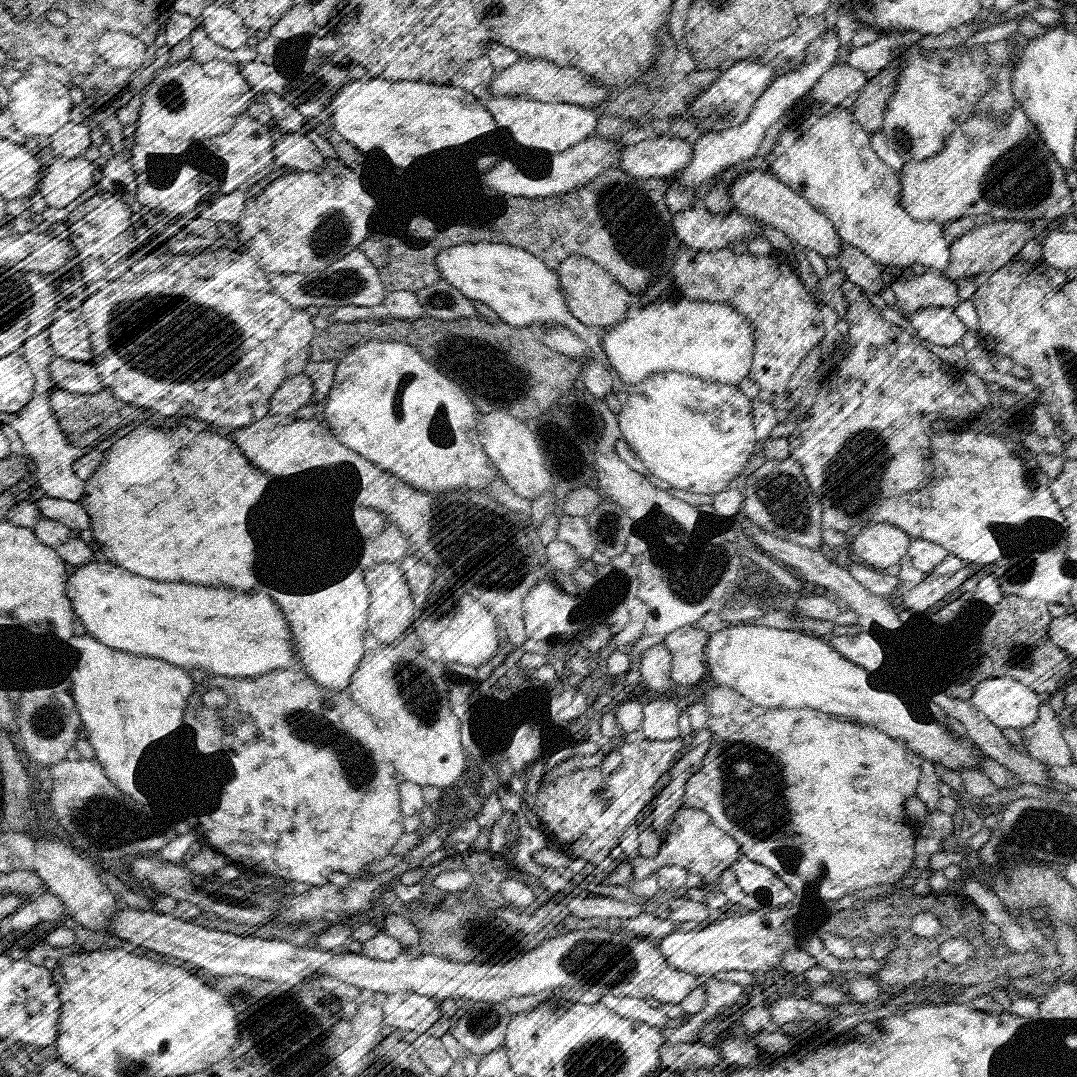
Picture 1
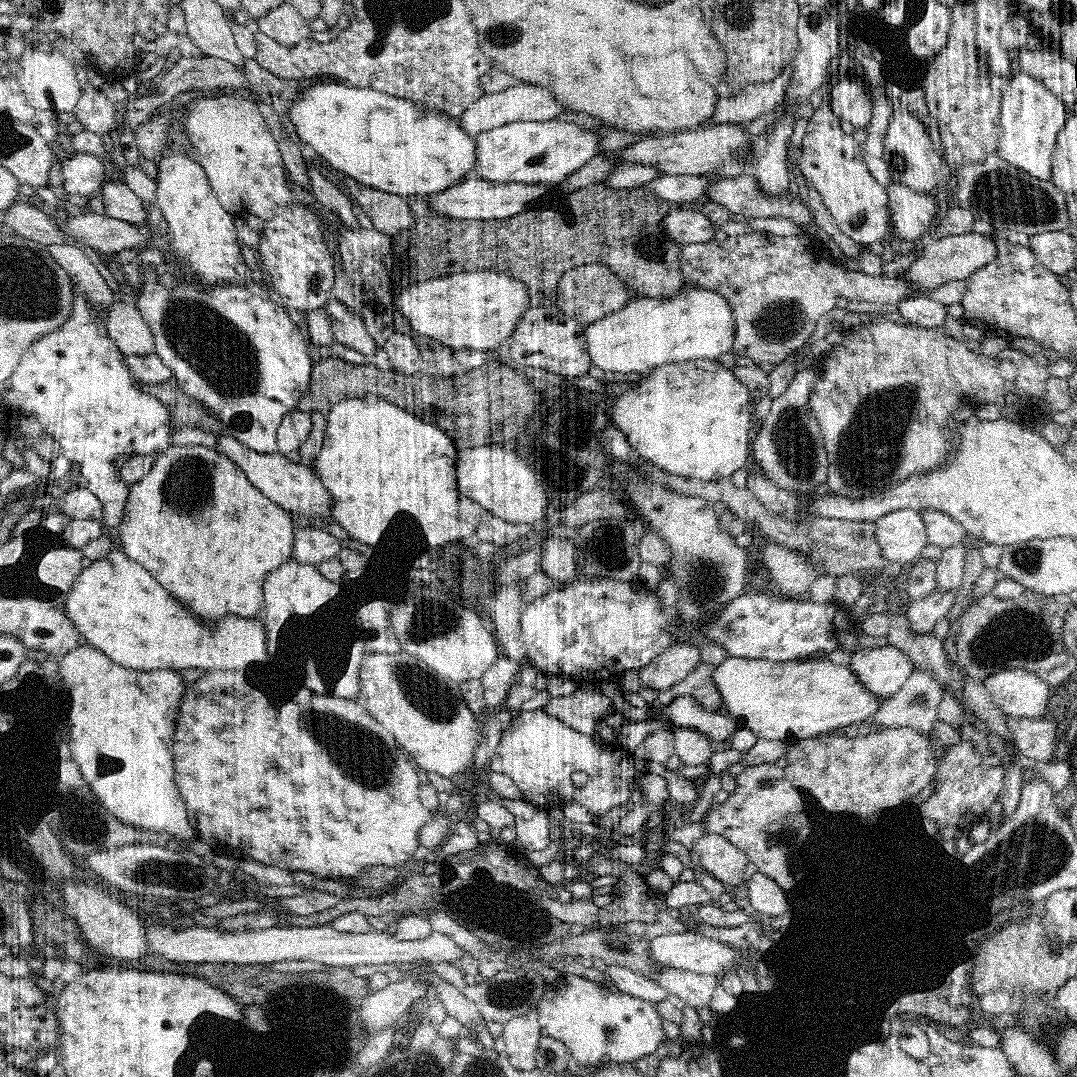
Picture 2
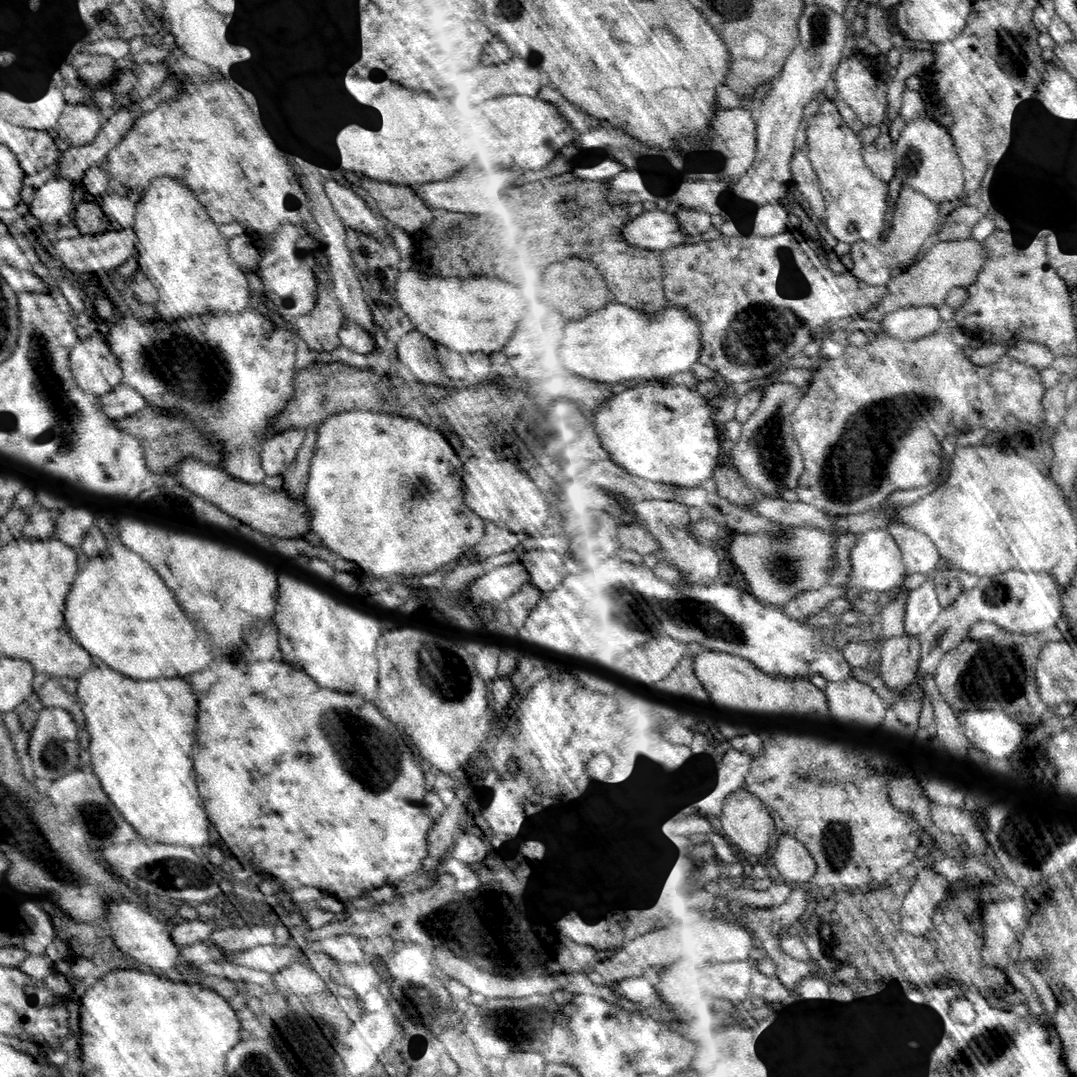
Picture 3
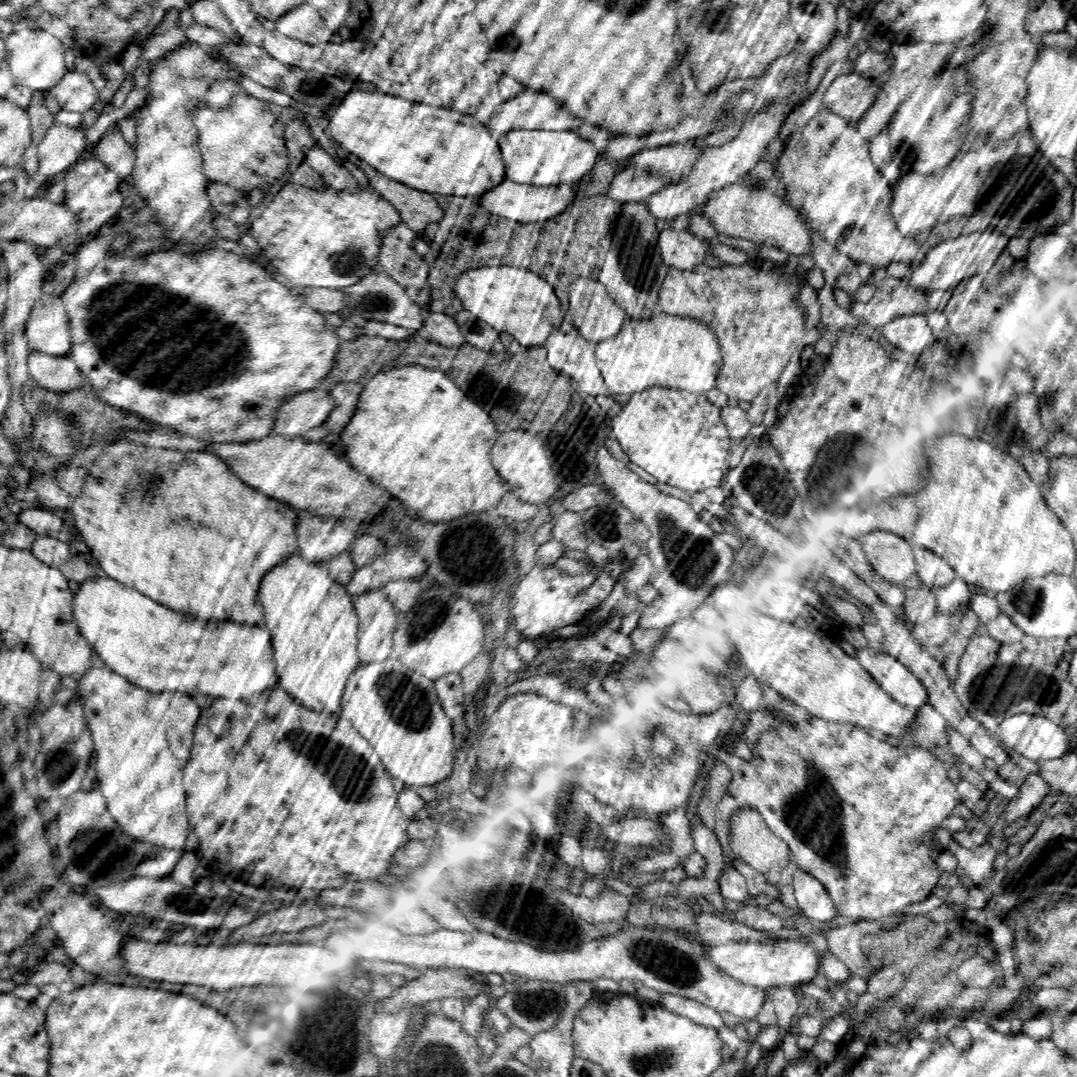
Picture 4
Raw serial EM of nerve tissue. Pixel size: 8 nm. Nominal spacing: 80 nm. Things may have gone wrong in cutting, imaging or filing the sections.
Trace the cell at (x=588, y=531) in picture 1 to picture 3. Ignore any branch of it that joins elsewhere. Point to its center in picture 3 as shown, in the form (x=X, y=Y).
(x=545, y=568)

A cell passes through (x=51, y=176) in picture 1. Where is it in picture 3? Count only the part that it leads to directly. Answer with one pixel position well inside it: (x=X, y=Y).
(x=53, y=202)

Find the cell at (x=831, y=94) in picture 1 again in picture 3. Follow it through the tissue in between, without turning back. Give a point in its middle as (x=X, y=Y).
(x=860, y=82)

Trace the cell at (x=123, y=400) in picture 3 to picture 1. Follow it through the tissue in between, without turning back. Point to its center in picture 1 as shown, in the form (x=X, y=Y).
(x=81, y=378)

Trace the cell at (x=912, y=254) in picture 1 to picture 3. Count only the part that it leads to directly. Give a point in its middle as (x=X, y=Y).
(x=856, y=202)

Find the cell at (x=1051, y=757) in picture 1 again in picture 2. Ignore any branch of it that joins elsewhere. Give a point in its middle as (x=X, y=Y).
(x=1037, y=741)

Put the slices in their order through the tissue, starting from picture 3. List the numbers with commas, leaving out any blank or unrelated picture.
3, 2, 4, 1

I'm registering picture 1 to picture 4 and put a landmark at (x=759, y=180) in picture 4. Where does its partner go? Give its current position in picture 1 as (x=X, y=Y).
(x=768, y=164)

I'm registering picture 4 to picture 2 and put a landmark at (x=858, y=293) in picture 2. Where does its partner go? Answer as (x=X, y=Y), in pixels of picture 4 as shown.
(x=838, y=320)

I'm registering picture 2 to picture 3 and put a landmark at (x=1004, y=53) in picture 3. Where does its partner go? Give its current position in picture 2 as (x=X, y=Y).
(x=979, y=66)

